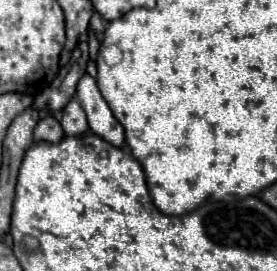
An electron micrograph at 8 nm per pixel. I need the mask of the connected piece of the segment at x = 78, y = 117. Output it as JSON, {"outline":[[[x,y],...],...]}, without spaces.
{"outline":[[[72,98],[66,108],[62,110],[62,116],[60,116],[60,124],[62,124],[62,130],[66,136],[86,136],[90,132],[90,126],[86,122],[86,114],[84,110],[80,108],[78,100]]]}

